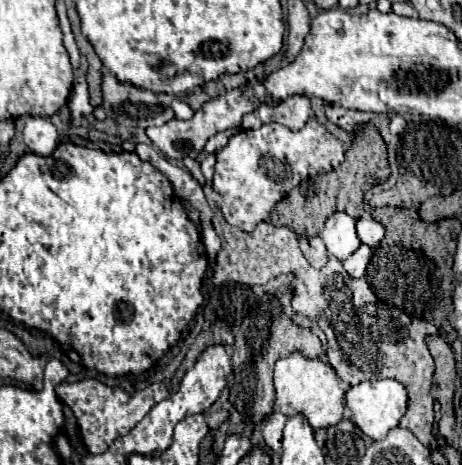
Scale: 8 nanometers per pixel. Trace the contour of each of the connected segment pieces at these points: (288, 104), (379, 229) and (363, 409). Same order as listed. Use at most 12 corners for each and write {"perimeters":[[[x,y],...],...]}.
{"perimeters":[[[288,96],[262,104],[244,116],[242,126],[256,130],[278,122],[300,130],[310,118],[308,96]],[[370,212],[356,222],[362,244],[376,248],[384,238],[384,226]],[[392,378],[346,392],[354,424],[384,440],[406,412],[406,388]]]}

